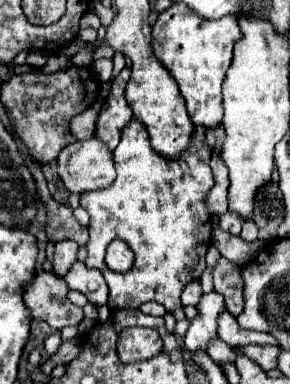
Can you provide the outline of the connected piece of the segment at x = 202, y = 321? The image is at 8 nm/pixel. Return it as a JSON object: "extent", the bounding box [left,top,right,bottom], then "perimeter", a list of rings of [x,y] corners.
{"extent":[185,293,225,355],"perimeter":[[[207,293],[195,305],[197,315],[191,319],[191,325],[185,333],[185,347],[191,355],[199,349],[207,349],[209,343],[217,337],[217,319],[225,311],[225,297],[221,293]]]}

